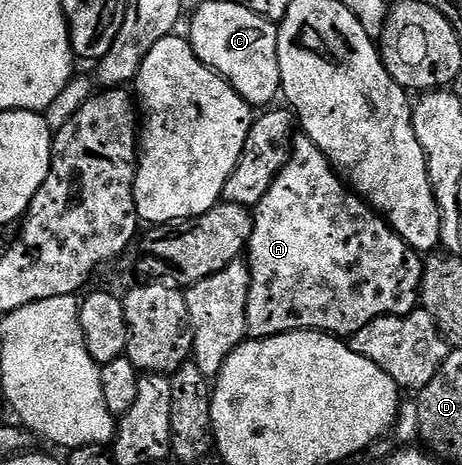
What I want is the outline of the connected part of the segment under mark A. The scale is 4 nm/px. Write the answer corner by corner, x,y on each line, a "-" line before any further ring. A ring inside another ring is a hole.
303,135
292,138
292,154
282,167
282,171
270,183
270,191
262,195
262,199
254,206
254,220
252,222
252,234
248,240
246,250
246,264
252,282
250,283
250,295
246,307
246,319
248,331
253,338
277,337
279,333
302,333
305,331
319,331
341,339
351,338
353,333
358,333
362,327
378,319
379,317
405,317
420,305
420,284
424,274
425,258
415,249
404,242
398,234
389,227
387,220
377,213
363,197
357,197
355,192
342,180
339,173
328,162
328,156

